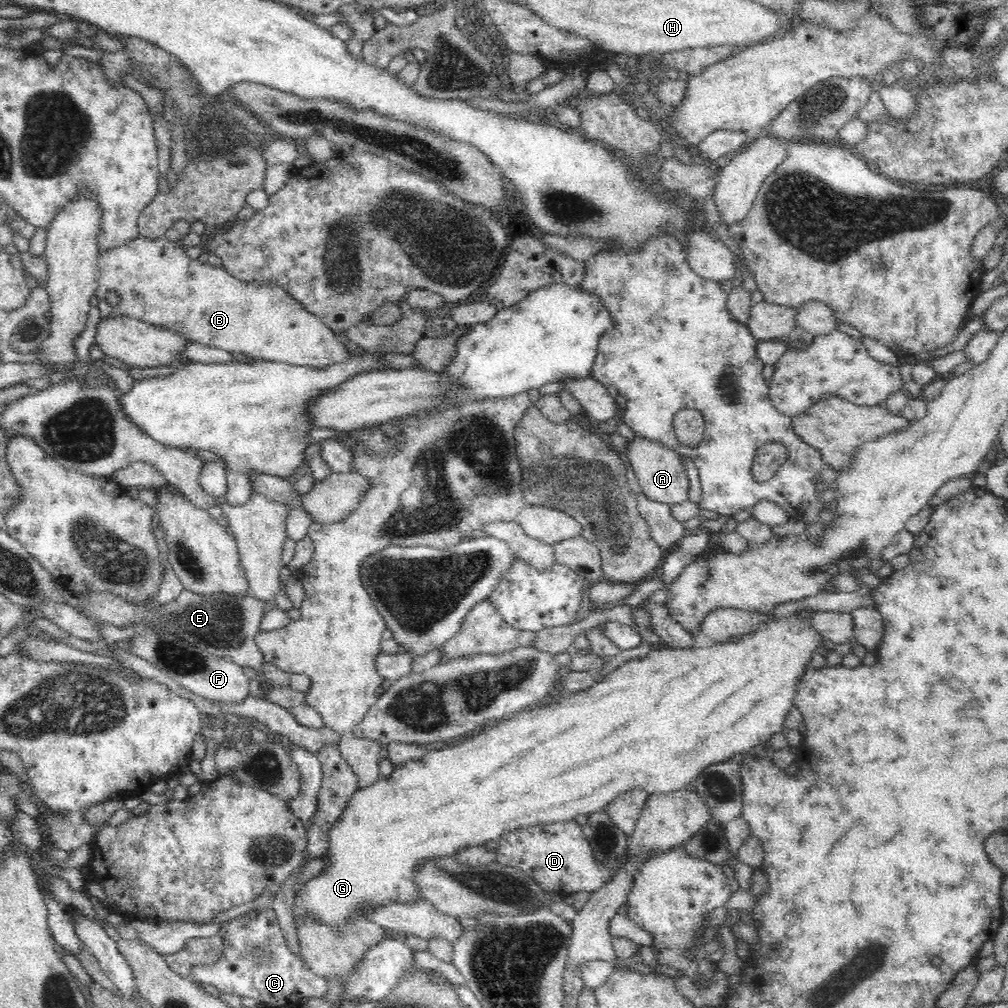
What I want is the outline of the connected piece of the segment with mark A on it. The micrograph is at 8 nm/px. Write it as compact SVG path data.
M636 435L634 440L628 441L627 457L638 484L647 498L670 506L689 501L690 479L681 455L675 450L660 442Z

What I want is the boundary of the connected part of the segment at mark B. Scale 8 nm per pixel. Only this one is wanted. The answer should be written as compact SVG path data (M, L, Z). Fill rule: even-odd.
M139 234L122 246L105 250L98 260L98 269L100 278L95 296L99 302L100 320L106 320L108 316L126 316L176 331L189 341L200 342L204 346L222 348L230 353L242 352L255 361L287 362L296 366L324 368L346 362L350 352L355 350L326 326L319 316L308 312L294 297L288 295L280 284L238 280L223 267L214 267L204 259L192 259L165 236L150 239ZM108 292L119 295L117 306L107 302Z

